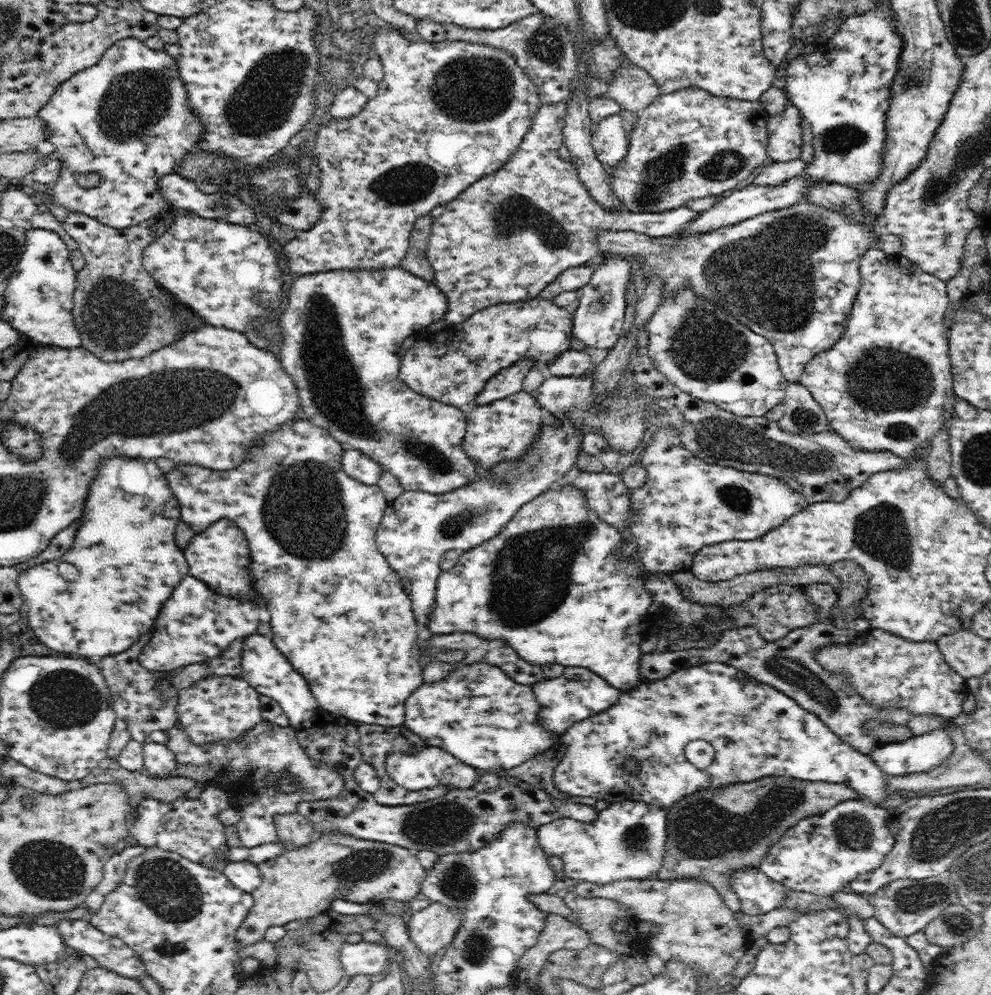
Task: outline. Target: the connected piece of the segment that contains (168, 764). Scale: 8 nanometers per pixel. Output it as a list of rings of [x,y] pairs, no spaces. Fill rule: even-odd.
[[[147,740],[143,743],[143,772],[158,778],[174,777],[177,774],[177,759],[165,744]]]

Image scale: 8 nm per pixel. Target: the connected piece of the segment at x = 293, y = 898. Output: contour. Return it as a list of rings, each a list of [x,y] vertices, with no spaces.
[[[338,831],[323,832],[307,845],[288,848],[273,859],[265,860],[259,865],[261,883],[251,892],[254,906],[250,908],[246,920],[242,922],[236,933],[240,949],[244,946],[260,942],[265,932],[272,925],[284,926],[292,920],[305,920],[330,910],[330,903],[336,899],[348,900],[358,904],[377,904],[384,899],[392,899],[403,903],[415,899],[420,892],[422,882],[426,880],[427,870],[418,861],[417,855],[395,844],[386,844],[372,840],[364,840],[354,835]]]

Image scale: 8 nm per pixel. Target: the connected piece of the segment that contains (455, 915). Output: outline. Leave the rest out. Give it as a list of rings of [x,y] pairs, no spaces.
[[[431,902],[426,908],[409,912],[408,935],[422,953],[433,960],[440,948],[447,947],[462,924],[462,913],[456,907]]]

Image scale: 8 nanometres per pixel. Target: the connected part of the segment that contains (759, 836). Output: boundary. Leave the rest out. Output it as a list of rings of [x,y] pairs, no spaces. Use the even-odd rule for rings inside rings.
[[[786,776],[764,777],[722,788],[706,788],[684,796],[668,808],[668,828],[664,860],[655,874],[656,879],[696,878],[711,884],[732,912],[740,912],[738,895],[729,883],[729,876],[737,870],[759,868],[769,848],[799,820],[828,812],[844,800],[861,798],[856,789],[844,783],[812,782]],[[766,796],[766,820],[750,820]]]

